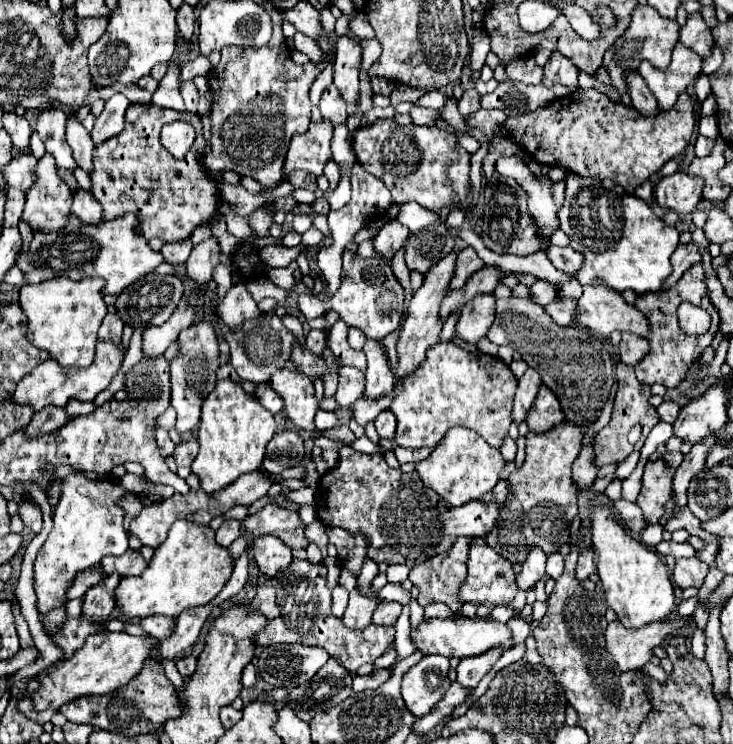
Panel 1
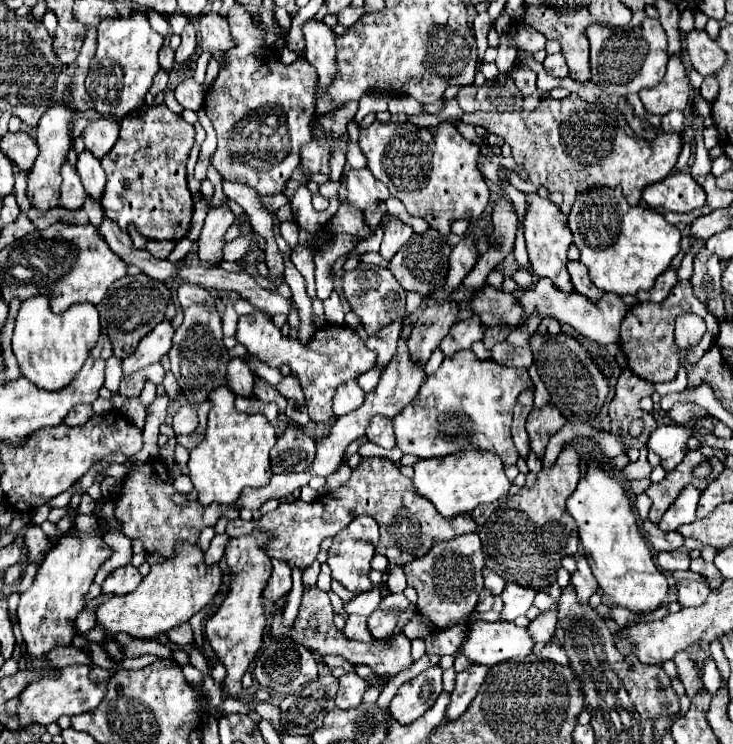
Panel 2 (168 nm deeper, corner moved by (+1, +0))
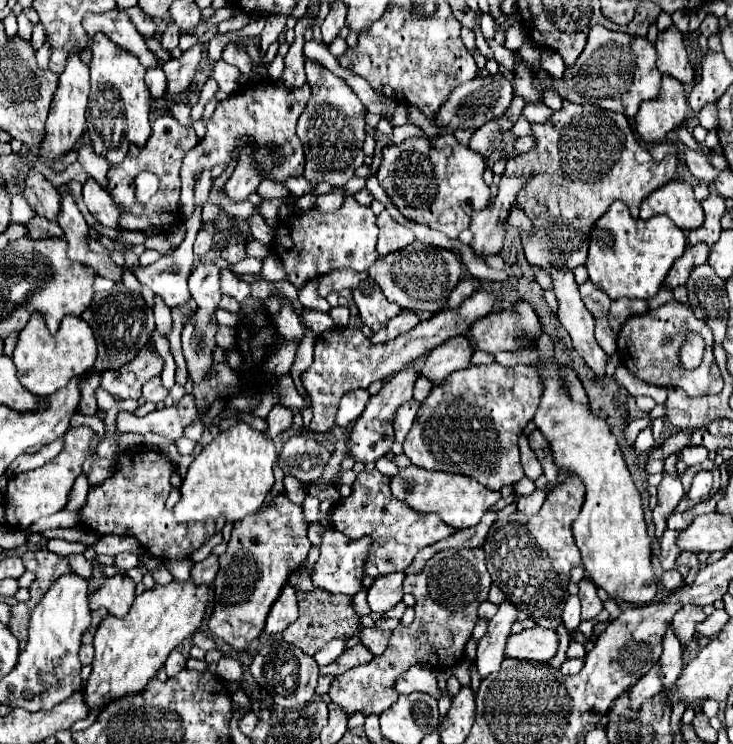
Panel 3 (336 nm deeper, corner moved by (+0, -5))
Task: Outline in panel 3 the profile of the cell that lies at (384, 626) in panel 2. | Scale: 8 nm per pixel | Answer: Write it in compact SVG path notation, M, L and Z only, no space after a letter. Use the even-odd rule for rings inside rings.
M362 627L360 629L360 641L374 653L374 655L382 655L386 645L388 645L388 639L390 639L392 631L384 631L380 627Z

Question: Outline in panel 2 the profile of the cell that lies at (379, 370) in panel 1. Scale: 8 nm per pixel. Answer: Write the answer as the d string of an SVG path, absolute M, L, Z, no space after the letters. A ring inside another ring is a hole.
M399 318L367 338L367 346L371 350L377 350L377 366L387 366L387 362L393 358L401 330L403 330L403 320Z

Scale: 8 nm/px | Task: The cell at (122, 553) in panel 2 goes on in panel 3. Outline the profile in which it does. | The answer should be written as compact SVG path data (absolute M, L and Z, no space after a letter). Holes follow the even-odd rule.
M120 553L114 559L116 559L114 561L114 567L116 569L122 569L122 571L128 571L128 569L132 569L132 567L138 565L138 557L134 553Z

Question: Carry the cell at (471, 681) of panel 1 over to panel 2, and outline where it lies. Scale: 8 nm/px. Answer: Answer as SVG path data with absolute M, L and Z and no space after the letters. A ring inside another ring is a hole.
M473 664L467 670L457 674L457 682L455 682L455 690L451 692L451 702L447 706L447 720L453 722L457 720L461 714L465 714L465 710L469 708L469 704L473 702L479 686L483 684L485 676L487 676L489 668L481 666L481 664Z

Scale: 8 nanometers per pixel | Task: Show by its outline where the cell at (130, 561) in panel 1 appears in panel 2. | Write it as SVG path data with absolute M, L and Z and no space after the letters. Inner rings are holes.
M127 564L107 576L107 580L103 582L103 592L115 594L115 596L125 596L125 594L133 592L139 584L141 584L139 570L133 564Z

